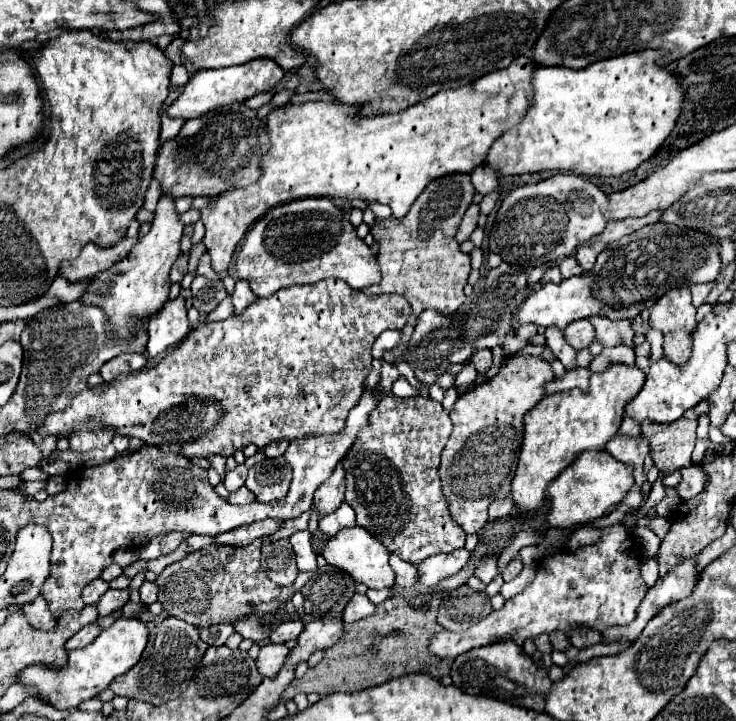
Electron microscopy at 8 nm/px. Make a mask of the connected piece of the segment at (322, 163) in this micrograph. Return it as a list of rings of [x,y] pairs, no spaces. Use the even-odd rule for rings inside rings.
[[[526,56],[524,58],[518,58],[518,62],[510,64],[508,68],[504,70],[494,70],[486,76],[482,76],[480,80],[476,80],[474,84],[468,84],[468,88],[456,88],[456,90],[442,90],[438,92],[436,96],[424,100],[424,104],[414,104],[412,108],[406,108],[404,112],[398,112],[398,114],[392,114],[392,116],[374,116],[374,118],[358,118],[358,108],[350,108],[346,104],[338,104],[338,102],[306,102],[306,104],[300,104],[300,106],[284,106],[284,108],[276,108],[272,110],[268,116],[266,116],[266,132],[270,136],[270,150],[262,156],[260,160],[260,178],[246,186],[246,188],[232,188],[228,192],[222,192],[214,198],[210,198],[210,204],[206,208],[200,210],[200,220],[204,222],[206,226],[206,236],[204,236],[204,246],[212,258],[212,270],[214,272],[224,272],[232,260],[232,252],[236,248],[236,244],[242,240],[242,236],[246,234],[246,230],[258,220],[262,218],[266,212],[270,212],[272,208],[280,206],[280,204],[286,204],[286,202],[292,202],[292,200],[300,200],[300,198],[330,198],[330,200],[354,200],[354,198],[360,198],[360,200],[366,200],[366,202],[380,202],[380,204],[388,204],[392,208],[392,214],[396,218],[402,218],[410,206],[414,204],[414,200],[420,196],[420,192],[428,186],[428,182],[440,178],[440,176],[446,176],[446,174],[456,174],[456,172],[462,172],[462,174],[470,174],[476,166],[484,164],[484,156],[488,152],[488,148],[492,146],[492,142],[502,136],[508,128],[516,126],[520,122],[520,116],[524,116],[524,112],[528,110],[528,104],[530,104],[530,96],[532,96],[532,84],[530,84],[530,76],[534,72],[534,64],[532,60],[528,60]]]

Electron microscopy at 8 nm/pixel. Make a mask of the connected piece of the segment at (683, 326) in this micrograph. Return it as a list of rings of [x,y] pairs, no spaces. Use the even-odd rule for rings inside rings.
[[[678,286],[668,290],[650,310],[650,326],[664,334],[664,356],[674,364],[684,364],[692,352],[692,332],[696,330],[696,308],[690,298],[690,286]]]

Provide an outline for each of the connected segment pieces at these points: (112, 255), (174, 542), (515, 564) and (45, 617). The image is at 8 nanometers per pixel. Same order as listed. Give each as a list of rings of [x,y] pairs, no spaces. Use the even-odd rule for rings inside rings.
[[[120,238],[112,246],[86,244],[78,258],[62,264],[58,274],[62,278],[66,278],[68,282],[86,280],[88,276],[94,276],[96,272],[102,272],[104,268],[108,268],[108,264],[112,264],[112,260],[120,260],[120,256],[124,256],[124,252],[128,252],[128,248],[132,248],[134,242],[136,242],[136,238]]]
[[[172,532],[172,534],[168,534],[168,536],[160,542],[160,546],[162,546],[162,554],[170,554],[170,552],[174,552],[182,540],[184,540],[184,538],[182,538],[180,532]]]
[[[514,558],[514,560],[502,570],[502,578],[504,578],[504,582],[514,580],[514,578],[520,574],[520,570],[522,570],[522,562],[520,562],[518,558]]]
[[[38,596],[36,600],[28,602],[28,604],[22,604],[22,612],[26,614],[28,622],[34,626],[34,628],[40,628],[40,630],[52,630],[54,628],[54,618],[52,614],[48,612],[48,604],[46,600],[42,600],[42,596]]]

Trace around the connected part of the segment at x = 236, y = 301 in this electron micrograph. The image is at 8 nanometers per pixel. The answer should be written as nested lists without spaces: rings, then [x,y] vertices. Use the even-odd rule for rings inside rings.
[[[238,280],[236,286],[234,286],[234,292],[232,292],[232,306],[234,306],[234,314],[240,314],[248,304],[252,304],[256,300],[254,292],[250,290],[248,282],[246,280]]]

